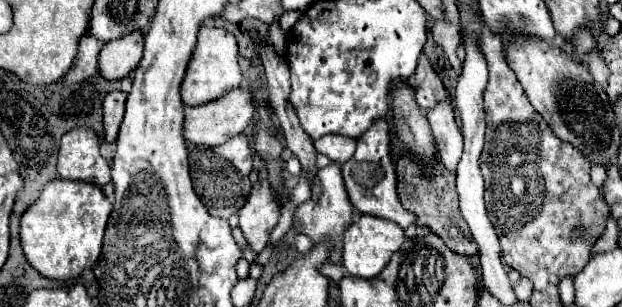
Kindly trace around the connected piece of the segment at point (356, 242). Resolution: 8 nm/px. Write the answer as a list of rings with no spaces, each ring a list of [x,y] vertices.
[[[360,216],[350,228],[344,232],[344,252],[342,252],[342,266],[348,274],[356,274],[362,278],[374,278],[380,270],[388,264],[390,256],[402,246],[406,240],[402,228],[390,220],[382,220],[376,216]]]

